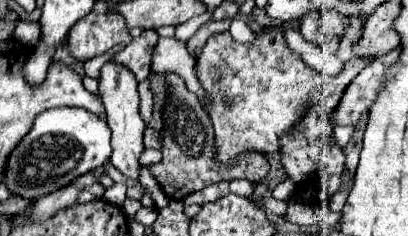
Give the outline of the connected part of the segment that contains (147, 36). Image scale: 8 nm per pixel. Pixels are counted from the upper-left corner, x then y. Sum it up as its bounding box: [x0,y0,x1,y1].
[113,30,159,82]

